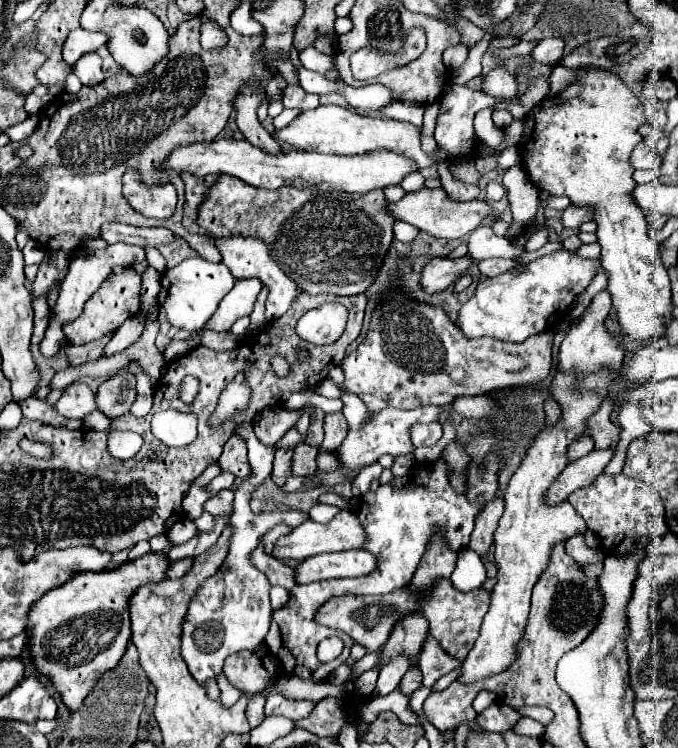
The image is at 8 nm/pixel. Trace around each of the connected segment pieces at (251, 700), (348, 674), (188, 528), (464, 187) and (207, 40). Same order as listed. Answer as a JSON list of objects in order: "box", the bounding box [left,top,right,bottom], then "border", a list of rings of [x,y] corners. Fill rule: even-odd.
[{"box":[242,692,264,728],"border":[[[242,692],[244,696],[248,696],[248,706],[246,706],[246,718],[250,722],[250,728],[256,728],[260,726],[260,722],[264,720],[264,710],[262,710],[262,700],[264,700],[264,694],[262,692],[256,692],[256,694],[250,694],[250,692]]]},{"box":[332,664,354,684],"border":[[[342,664],[340,668],[336,668],[336,672],[332,674],[332,684],[346,684],[350,682],[350,678],[354,676],[354,668],[350,664]]]},{"box":[168,518,198,544],"border":[[[184,518],[184,520],[180,520],[180,522],[168,532],[168,540],[170,540],[172,544],[184,544],[184,542],[192,540],[196,534],[198,534],[198,530],[196,530],[194,522],[188,520],[188,518]]]},{"box":[437,161,480,202],"border":[[[440,161],[440,163],[437,164],[437,170],[440,175],[440,180],[442,180],[442,186],[444,186],[444,190],[448,192],[448,196],[450,196],[452,200],[466,202],[466,200],[478,198],[480,188],[478,188],[476,184],[468,184],[468,182],[462,182],[462,180],[453,178],[447,162]]]},{"box":[200,20,227,50],"border":[[[212,20],[203,23],[200,32],[200,44],[204,50],[222,49],[227,44],[227,35]]]}]

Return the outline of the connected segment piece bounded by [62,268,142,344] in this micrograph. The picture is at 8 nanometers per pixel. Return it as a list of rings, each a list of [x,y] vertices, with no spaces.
[[[126,268],[122,276],[108,276],[98,288],[98,292],[94,292],[90,300],[84,304],[82,314],[76,320],[62,326],[66,340],[70,344],[86,344],[92,340],[100,340],[106,334],[120,328],[126,318],[132,318],[140,312],[140,286],[142,286],[142,278],[132,268]]]

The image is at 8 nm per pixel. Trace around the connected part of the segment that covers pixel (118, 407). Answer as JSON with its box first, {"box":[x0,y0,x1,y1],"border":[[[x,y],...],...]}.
{"box":[96,372,136,420],"border":[[[118,372],[100,384],[96,400],[100,412],[112,420],[126,414],[136,400],[136,376],[132,372]]]}

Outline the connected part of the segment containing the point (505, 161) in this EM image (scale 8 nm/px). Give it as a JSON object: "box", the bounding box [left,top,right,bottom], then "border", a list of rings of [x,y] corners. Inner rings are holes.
{"box":[498,146,520,168],"border":[[[512,146],[512,148],[506,148],[502,154],[500,154],[500,160],[498,160],[500,168],[510,168],[510,166],[518,166],[520,164],[520,148]]]}

